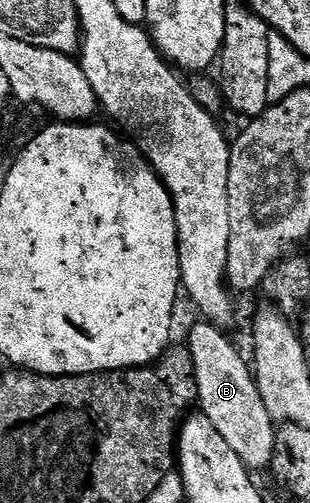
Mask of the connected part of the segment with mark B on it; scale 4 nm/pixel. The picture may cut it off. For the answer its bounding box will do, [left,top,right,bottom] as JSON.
[186,320,277,472]

